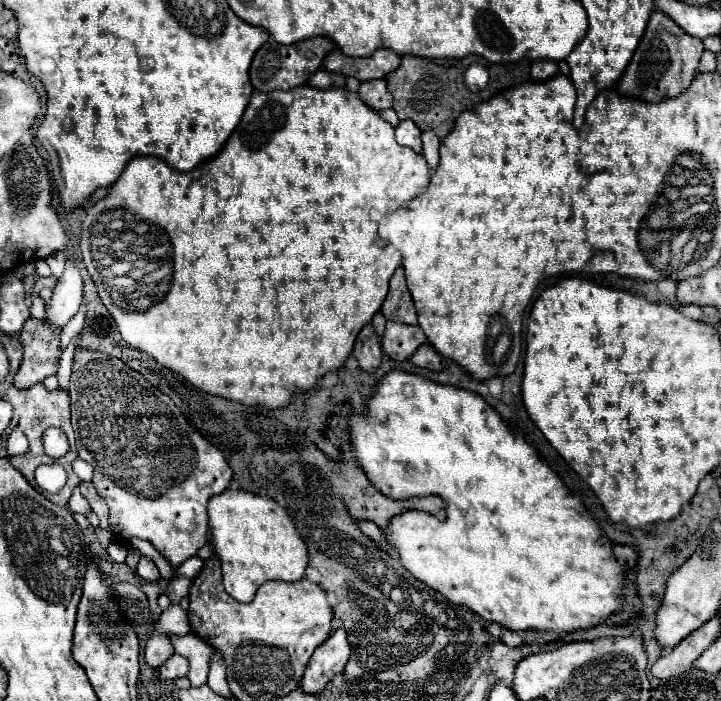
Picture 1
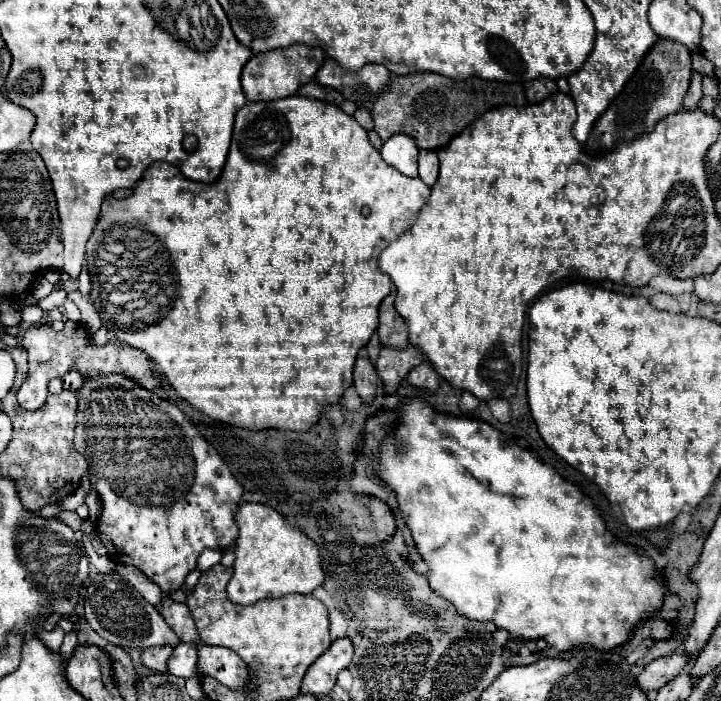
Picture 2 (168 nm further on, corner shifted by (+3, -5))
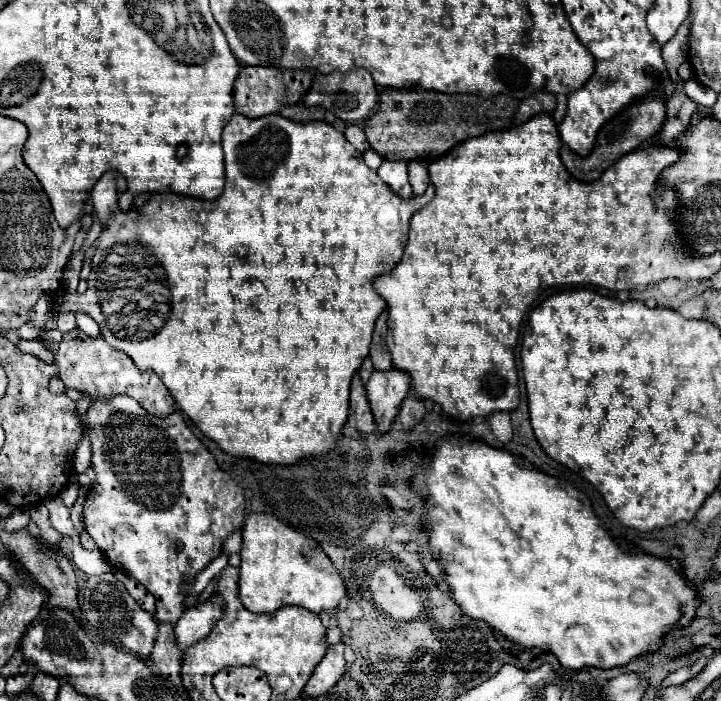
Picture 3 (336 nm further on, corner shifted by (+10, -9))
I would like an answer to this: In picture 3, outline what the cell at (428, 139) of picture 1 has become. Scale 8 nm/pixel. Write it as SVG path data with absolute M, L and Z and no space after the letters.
M411 160L409 162L409 182L413 186L413 194L423 194L429 186L429 172L425 160Z

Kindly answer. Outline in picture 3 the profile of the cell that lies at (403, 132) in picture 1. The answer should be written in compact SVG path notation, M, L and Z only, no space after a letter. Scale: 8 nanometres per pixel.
M383 160L383 164L379 166L377 174L381 176L381 180L385 184L389 184L393 188L393 192L397 192L403 198L409 198L411 192L411 184L407 178L407 162L405 160Z

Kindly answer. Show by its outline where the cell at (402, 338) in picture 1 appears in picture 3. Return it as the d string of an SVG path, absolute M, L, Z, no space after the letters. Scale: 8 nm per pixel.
M389 368L385 372L373 370L367 382L367 398L375 416L379 432L387 432L391 422L399 412L401 400L407 396L411 386L411 376L403 370Z

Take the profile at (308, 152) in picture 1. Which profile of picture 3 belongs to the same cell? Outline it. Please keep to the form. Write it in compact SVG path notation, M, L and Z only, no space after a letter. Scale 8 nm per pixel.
M235 114L223 128L223 152L225 152L225 190L223 194L215 200L215 206L213 206L213 200L203 200L203 198L193 198L193 196L183 196L183 194L161 194L161 192L155 192L151 194L151 198L139 206L139 208L133 208L133 210L127 210L127 212L121 212L117 201L118 193L116 188L115 171L108 171L99 178L99 182L95 184L93 192L91 192L91 198L93 198L93 206L95 206L95 214L103 226L99 238L97 238L97 246L95 246L95 252L91 256L93 260L93 266L91 266L91 274L87 278L87 292L85 294L59 294L57 300L55 300L55 312L75 312L75 314L87 314L91 316L99 328L101 328L101 336L105 338L105 342L117 350L123 350L125 354L129 354L133 358L133 362L141 368L141 370L147 370L151 368L159 378L161 382L167 386L167 390L171 392L171 396L175 398L175 402L181 406L181 410L199 426L199 430L209 436L211 440L215 440L225 452L233 454L233 456L245 456L245 458L253 458L253 460L259 460L259 462L265 462L265 464L293 464L305 456L317 456L317 454L327 454L333 446L335 446L335 440L339 438L341 434L341 428L347 420L347 410L349 410L349 384L351 384L351 376L355 374L355 370L361 366L363 358L369 354L369 344L371 344L371 334L373 334L373 326L375 326L375 320L377 316L383 312L383 308L387 306L385 300L373 290L373 278L377 274L385 274L389 272L399 260L401 260L401 254L403 254L403 248L407 244L407 236L409 236L409 220L411 216L425 208L425 204L431 202L431 198L435 195L435 187L432 183L429 184L425 194L423 196L411 196L411 198L401 198L401 196L395 196L393 190L389 188L389 184L385 184L375 170L371 170L361 154L357 152L357 148L345 138L343 132L335 130L331 124L327 122L293 122L281 114L267 114L267 116L261 116L261 118L245 118L241 114Z

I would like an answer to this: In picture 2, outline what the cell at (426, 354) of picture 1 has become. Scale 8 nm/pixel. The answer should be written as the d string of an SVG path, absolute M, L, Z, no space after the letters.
M424 362L424 364L420 364L418 368L414 368L408 374L408 384L414 386L414 388L422 388L422 390L434 392L440 386L440 376L434 372L434 368L428 362Z

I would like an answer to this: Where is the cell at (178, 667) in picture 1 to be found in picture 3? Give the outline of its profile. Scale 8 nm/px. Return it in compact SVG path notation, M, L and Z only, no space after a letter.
M211 598L199 606L191 606L183 612L175 624L175 640L181 654L187 652L197 640L205 638L221 618L221 600Z

